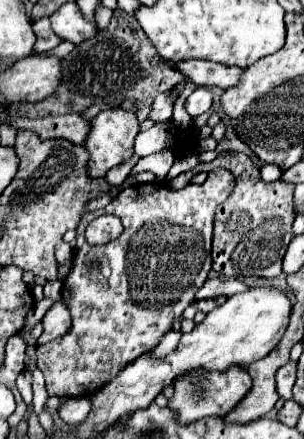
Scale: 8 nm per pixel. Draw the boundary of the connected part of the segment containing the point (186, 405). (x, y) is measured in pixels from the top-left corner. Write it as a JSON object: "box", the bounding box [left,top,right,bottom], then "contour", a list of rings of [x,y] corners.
{"box":[169,367,251,423],"contour":[[[231,367],[225,373],[193,371],[193,375],[183,375],[181,379],[177,379],[173,387],[175,387],[175,395],[173,399],[169,399],[169,407],[173,407],[173,411],[179,413],[179,423],[193,423],[197,419],[211,415],[225,417],[231,409],[237,407],[237,403],[251,389],[251,377],[245,369],[239,367]]]}

